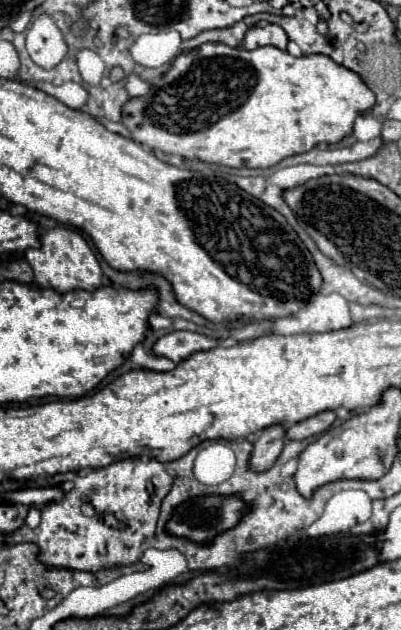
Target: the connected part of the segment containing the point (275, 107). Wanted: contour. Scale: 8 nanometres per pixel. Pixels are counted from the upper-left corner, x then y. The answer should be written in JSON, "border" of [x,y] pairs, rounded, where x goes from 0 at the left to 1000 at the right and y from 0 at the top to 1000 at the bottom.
{"border":[[[506,68],[491,78],[476,81],[456,81],[421,106],[416,116],[406,116],[382,135],[377,141],[352,151],[352,154],[332,154],[307,167],[302,176],[302,195],[322,205],[327,221],[387,237],[387,240],[406,240],[416,246],[446,246],[456,252],[496,252],[511,259],[536,259],[536,262],[561,262],[561,265],[626,265],[626,268],[666,268],[666,265],[686,265],[696,256],[706,256],[711,249],[741,246],[741,243],[766,243],[776,240],[786,230],[796,227],[840,227],[850,224],[860,214],[870,214],[880,208],[880,192],[885,186],[895,186],[900,179],[910,179],[915,173],[925,173],[935,163],[935,151],[930,144],[895,125],[890,116],[880,116],[875,110],[840,103],[825,90],[815,87],[756,87],[756,90],[731,90],[716,81],[696,81],[686,75],[646,75],[631,81],[616,78],[586,78],[571,75],[561,68]]]}

